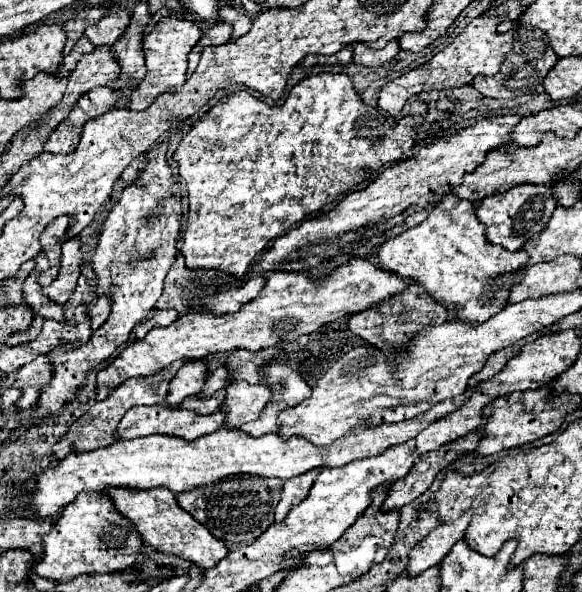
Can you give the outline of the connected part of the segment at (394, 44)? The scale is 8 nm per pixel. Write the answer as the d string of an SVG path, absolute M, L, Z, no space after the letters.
M391 41L379 51L367 49L367 45L363 45L363 43L355 43L353 45L353 61L357 65L365 65L365 67L371 67L371 69L383 65L385 61L389 61L397 53L399 53L399 41Z

